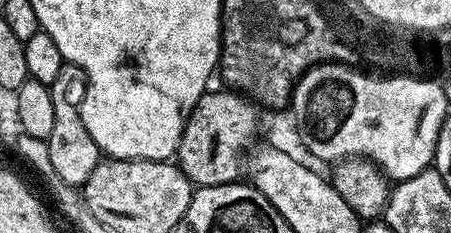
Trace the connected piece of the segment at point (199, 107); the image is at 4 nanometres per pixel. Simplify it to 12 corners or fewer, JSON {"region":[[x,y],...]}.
{"region":[[225,88],[202,94],[177,166],[195,187],[239,181],[259,107]]}

